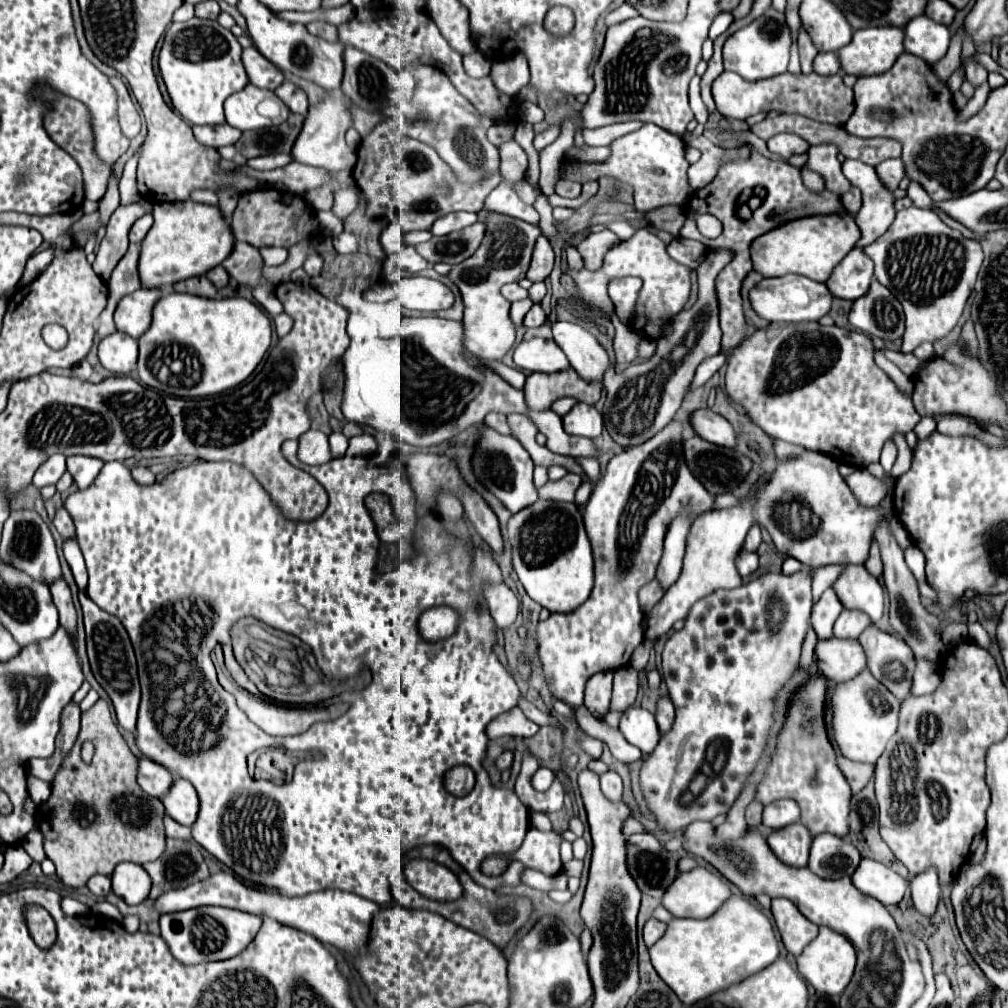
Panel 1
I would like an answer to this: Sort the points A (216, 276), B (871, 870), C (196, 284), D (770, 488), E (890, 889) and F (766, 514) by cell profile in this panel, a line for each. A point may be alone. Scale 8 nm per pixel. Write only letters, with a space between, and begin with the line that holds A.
A
B E
C
D F

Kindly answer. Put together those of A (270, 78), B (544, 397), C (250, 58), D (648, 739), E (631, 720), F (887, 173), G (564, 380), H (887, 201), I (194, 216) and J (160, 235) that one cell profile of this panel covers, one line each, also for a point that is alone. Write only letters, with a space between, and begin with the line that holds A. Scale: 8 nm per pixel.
A C
B G
D E
F
H
I J

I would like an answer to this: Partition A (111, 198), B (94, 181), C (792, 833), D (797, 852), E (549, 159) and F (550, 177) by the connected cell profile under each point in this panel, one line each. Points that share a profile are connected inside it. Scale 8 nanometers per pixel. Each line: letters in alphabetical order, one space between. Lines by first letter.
A
B
C D
E F

